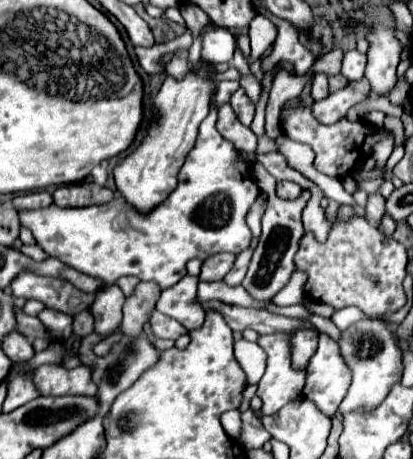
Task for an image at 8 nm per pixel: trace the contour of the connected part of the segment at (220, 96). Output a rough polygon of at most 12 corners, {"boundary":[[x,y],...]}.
{"boundary":[[239,82],[217,84],[217,108],[229,102],[231,94],[239,90]]}

